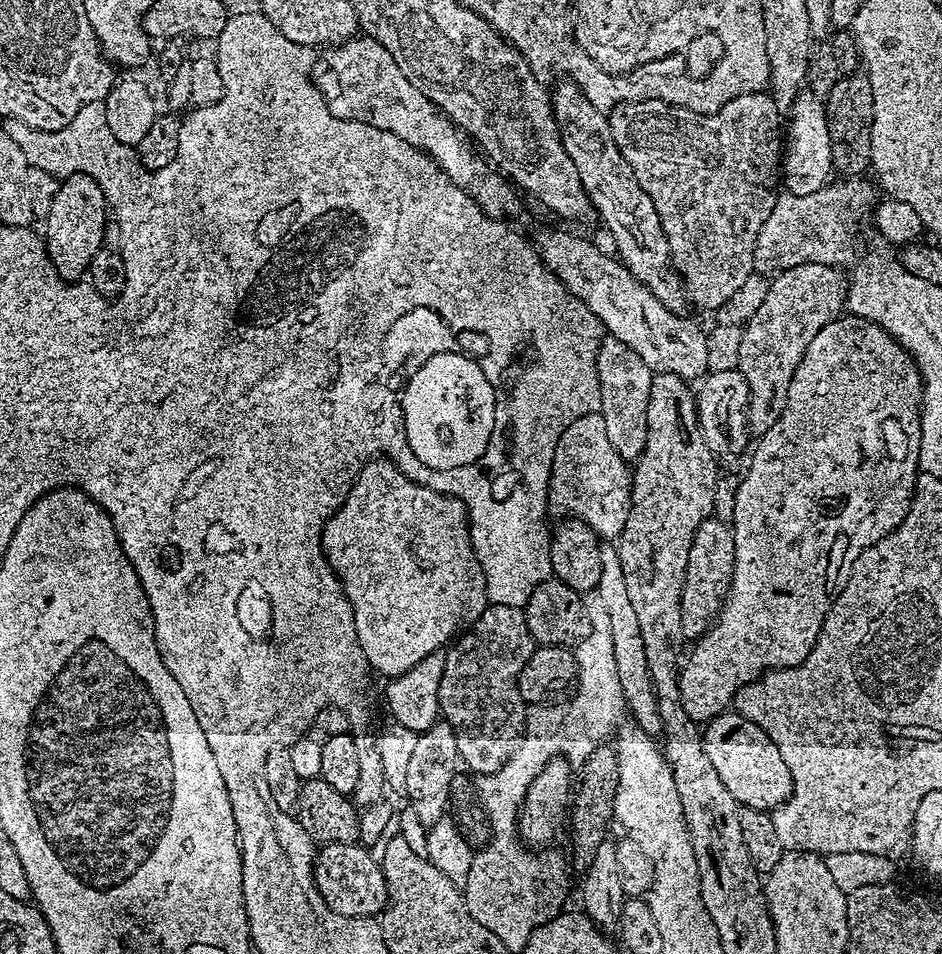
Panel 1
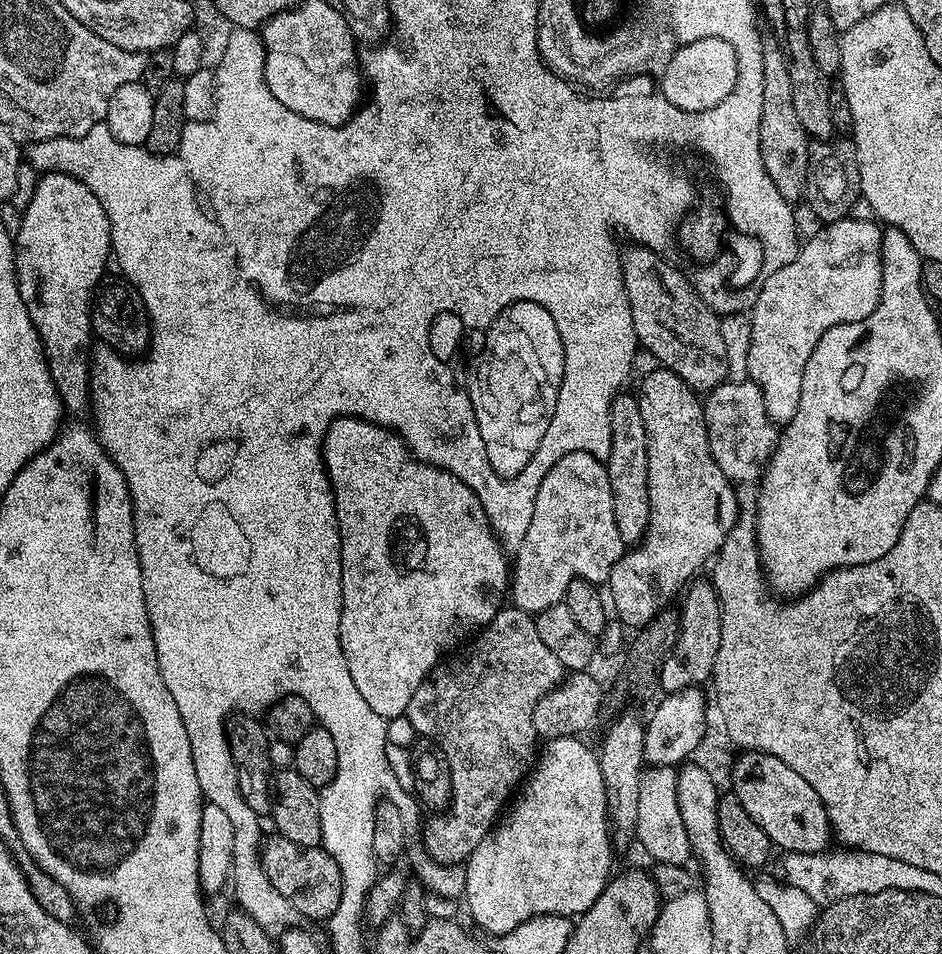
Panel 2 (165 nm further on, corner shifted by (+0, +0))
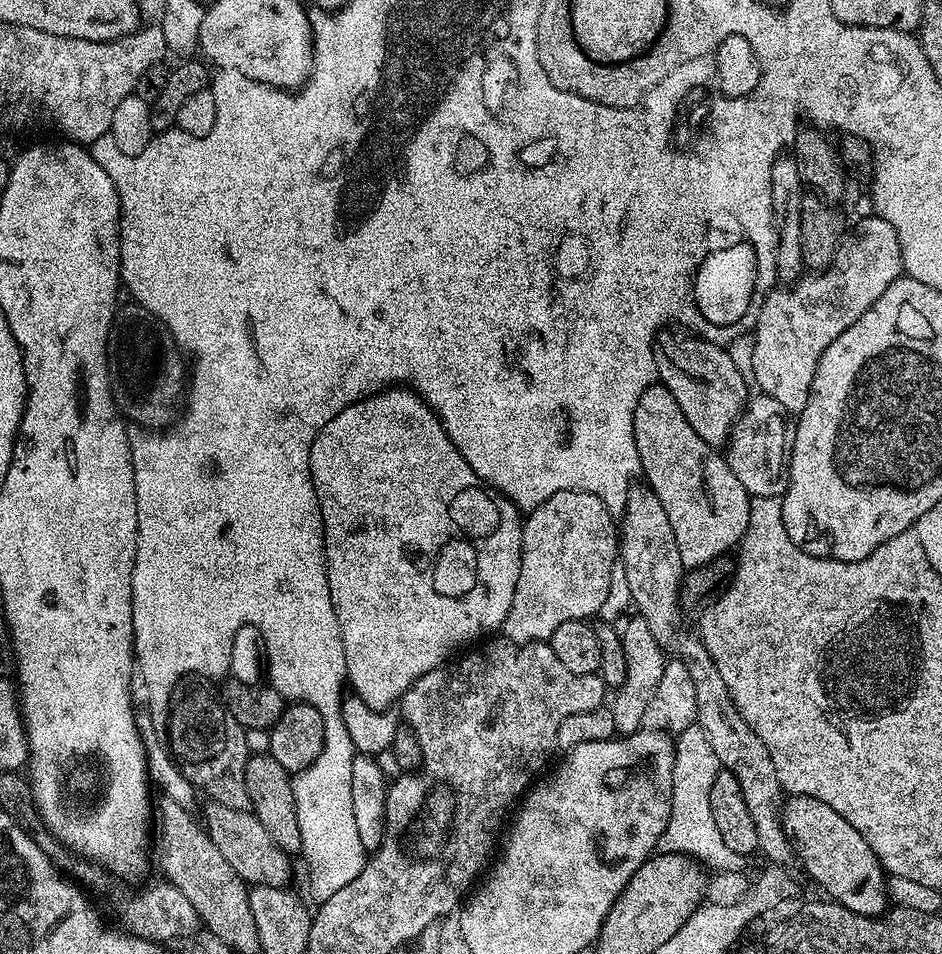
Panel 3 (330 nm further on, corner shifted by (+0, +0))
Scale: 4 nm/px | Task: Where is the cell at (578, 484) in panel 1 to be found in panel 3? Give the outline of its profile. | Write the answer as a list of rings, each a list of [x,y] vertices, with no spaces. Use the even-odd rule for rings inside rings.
[[[570,490],[546,498],[542,506],[523,517],[520,533],[518,586],[514,586],[514,602],[510,602],[510,614],[506,614],[502,629],[503,635],[517,646],[551,641],[554,630],[564,622],[595,617],[602,602],[606,602],[606,594],[610,594],[612,569],[618,564],[617,521],[606,510],[602,498],[589,492]]]

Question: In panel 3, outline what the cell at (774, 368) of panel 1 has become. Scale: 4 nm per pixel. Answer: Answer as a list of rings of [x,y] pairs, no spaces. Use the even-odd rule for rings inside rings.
[[[869,214],[857,226],[856,232],[851,232],[840,241],[836,257],[824,271],[805,275],[791,286],[769,291],[756,319],[753,338],[755,387],[793,414],[799,414],[806,406],[806,398],[810,398],[814,370],[818,370],[826,346],[830,346],[842,330],[854,326],[854,322],[882,298],[886,286],[902,275],[902,250],[890,223]]]

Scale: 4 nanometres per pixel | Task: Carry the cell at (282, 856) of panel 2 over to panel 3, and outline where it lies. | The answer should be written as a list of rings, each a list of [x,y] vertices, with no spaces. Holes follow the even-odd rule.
[[[205,803],[202,827],[208,833],[210,842],[218,846],[222,858],[234,866],[234,870],[249,885],[266,884],[275,888],[283,888],[292,876],[292,864],[289,853],[283,852],[277,844],[266,834],[266,826],[258,822],[258,818],[251,810],[230,810],[230,806]]]

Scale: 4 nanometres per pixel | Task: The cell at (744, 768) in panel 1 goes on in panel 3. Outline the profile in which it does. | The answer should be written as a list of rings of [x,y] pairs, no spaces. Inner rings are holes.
[[[789,795],[782,804],[782,819],[784,821],[784,833],[792,844],[795,859],[804,863],[808,876],[825,892],[827,899],[833,904],[840,904],[846,910],[850,910],[859,916],[883,916],[889,907],[890,899],[886,883],[886,873],[880,865],[880,860],[870,850],[866,838],[838,814],[838,810],[830,810],[826,802],[809,796]]]

